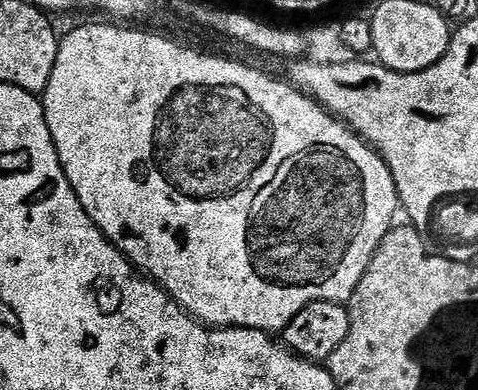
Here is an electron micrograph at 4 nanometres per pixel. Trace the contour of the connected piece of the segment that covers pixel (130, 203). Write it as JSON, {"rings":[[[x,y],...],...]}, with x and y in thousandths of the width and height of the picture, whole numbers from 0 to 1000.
{"rings":[[[205,54],[205,56],[213,56],[213,59],[188,59],[188,62],[184,62],[184,64],[182,64],[182,69],[163,69],[163,72],[159,72],[159,74],[157,74],[157,79],[146,79],[146,82],[142,82],[142,85],[140,85],[140,90],[136,90],[136,87],[132,87],[132,90],[130,90],[130,92],[128,92],[128,100],[126,100],[126,108],[123,108],[123,113],[121,113],[121,133],[119,133],[119,136],[117,136],[117,167],[109,167],[109,197],[107,197],[107,200],[105,200],[105,205],[103,205],[103,208],[100,208],[100,218],[98,218],[98,221],[96,221],[96,228],[94,228],[94,233],[90,233],[90,236],[88,236],[88,241],[86,241],[86,246],[84,246],[84,251],[86,251],[86,256],[88,256],[88,277],[90,277],[90,279],[92,279],[92,290],[94,290],[94,292],[96,292],[96,308],[98,308],[98,310],[100,310],[100,331],[103,331],[103,333],[105,333],[105,338],[107,338],[107,341],[109,341],[109,362],[111,362],[111,364],[113,364],[113,369],[115,369],[115,372],[117,372],[117,392],[119,392],[119,395],[121,395],[121,400],[123,400],[123,403],[126,403],[126,423],[128,423],[128,426],[130,426],[130,431],[132,431],[132,433],[134,433],[134,444],[136,444],[136,446],[138,446],[138,451],[140,451],[140,454],[142,454],[142,464],[144,464],[144,467],[146,467],[146,472],[149,472],[149,474],[151,474],[151,485],[153,485],[153,487],[155,487],[155,492],[157,492],[157,495],[159,495],[159,505],[161,505],[161,508],[163,508],[163,513],[165,513],[165,515],[167,515],[167,526],[169,526],[169,528],[172,528],[172,533],[176,533],[176,536],[178,536],[178,541],[180,541],[180,544],[182,544],[182,546],[184,546],[184,556],[192,556],[192,567],[195,567],[195,569],[197,569],[197,572],[199,572],[199,577],[201,577],[201,579],[205,579],[205,585],[209,585],[209,587],[211,587],[211,592],[213,592],[213,595],[218,595],[218,600],[220,600],[220,603],[222,603],[222,610],[224,610],[224,613],[228,613],[228,615],[230,615],[230,621],[232,621],[232,623],[236,623],[236,626],[238,626],[238,631],[241,631],[241,633],[245,633],[245,636],[247,636],[247,641],[249,641],[249,644],[253,644],[253,646],[255,646],[255,651],[257,651],[257,654],[262,654],[262,656],[264,656],[264,662],[266,662],[266,664],[270,664],[270,667],[272,667],[272,672],[274,672],[274,674],[278,674],[278,677],[280,677],[280,682],[282,682],[282,687],[287,687],[287,692],[291,692],[291,695],[295,695],[295,697],[299,697],[299,700],[303,700],[303,703],[305,703],[305,705],[308,705],[308,708],[312,708],[312,713],[316,713],[316,715],[320,715],[320,718],[322,718],[322,723],[324,723],[324,726],[328,726],[328,728],[331,728],[331,733],[333,733],[333,736],[337,736],[337,738],[339,738],[339,744],[341,744],[341,746],[345,746],[345,749],[347,749],[347,754],[349,754],[349,756],[358,756],[358,759],[360,759],[360,764],[362,764],[362,767],[364,767],[364,769],[368,769],[368,774],[372,774],[372,777],[374,777],[374,782],[379,782],[379,785],[381,785],[381,790],[385,790],[385,792],[387,792],[387,795],[389,795],[389,805],[393,805],[393,808],[404,808],[404,810],[406,810],[406,815],[408,815],[408,821],[412,821],[412,826],[418,826],[418,828],[429,828],[429,831],[433,831],[433,833],[437,833],[437,836],[444,836],[444,838],[452,838],[452,841],[458,841],[458,844],[462,844],[462,841],[467,841],[467,838],[517,838],[517,841],[519,841],[519,844],[536,844],[536,846],[538,846],[538,849],[554,849],[554,851],[559,851],[559,854],[586,854],[586,851],[588,851],[588,849],[592,849],[592,846],[594,846],[594,844],[596,844],[596,841],[598,841],[598,836],[600,836],[600,833],[603,833],[603,823],[611,823],[611,813],[619,813],[619,803],[628,803],[628,792],[636,792],[636,790],[638,790],[638,787],[642,787],[642,785],[644,785],[644,782],[653,782],[653,779],[655,779],[655,777],[659,777],[659,774],[661,774],[661,772],[695,772],[695,774],[697,774],[697,777],[711,777],[711,779],[718,779],[718,782],[724,782],[724,779],[730,779],[730,772],[732,772],[732,764],[736,764],[736,759],[738,759],[738,756],[741,756],[741,754],[743,754],[743,751],[745,751],[745,731],[753,731],[753,710],[762,710],[762,700],[764,700],[764,697],[766,697],[766,692],[768,692],[768,690],[770,690],[770,679],[772,679],[772,677],[774,677],[774,672],[776,672],[776,669],[778,669],[778,659],[780,659],[780,656],[782,656],[782,651],[785,651],[785,649],[787,649],[787,638],[789,638],[789,636],[791,636],[791,631],[793,631],[793,628],[795,628],[795,618],[803,618],[803,608],[805,608],[805,605],[808,605],[808,600],[810,600],[810,597],[814,597],[814,592],[816,592],[816,587],[818,587],[818,582],[822,582],[822,579],[826,579],[826,572],[828,572],[828,562],[824,562],[824,549],[828,549],[828,546],[831,546],[831,549],[835,549],[835,541],[837,541],[837,523],[835,523],[835,518],[833,518],[833,479],[831,479],[831,477],[828,477],[828,474],[826,474],[826,472],[824,472],[824,456],[822,456],[822,454],[820,454],[820,444],[818,444],[818,441],[816,441],[816,436],[814,436],[814,433],[812,433],[812,423],[810,423],[810,421],[808,421],[808,418],[805,418],[805,413],[803,413],[803,410],[799,410],[799,400],[797,400],[797,397],[793,397],[793,395],[791,395],[791,390],[789,390],[789,387],[785,387],[785,385],[782,385],[782,379],[780,379],[780,377],[776,377],[776,374],[774,374],[774,369],[772,369],[772,367],[768,367],[768,364],[766,364],[766,359],[764,359],[764,356],[759,356],[759,354],[757,354],[757,349],[753,349],[753,346],[745,346],[745,344],[741,344],[741,338],[738,338],[738,336],[734,336],[734,333],[732,333],[732,328],[730,328],[730,326],[726,326],[726,323],[724,323],[724,318],[722,318],[722,315],[718,315],[718,313],[713,313],[713,310],[709,310],[709,308],[705,308],[705,305],[701,305],[701,303],[699,303],[699,297],[697,297],[697,295],[692,295],[692,292],[690,292],[690,287],[688,287],[688,285],[684,285],[684,282],[682,282],[682,277],[680,277],[680,274],[669,274],[669,272],[665,272],[665,267],[663,267],[663,264],[659,264],[659,262],[657,262],[657,256],[655,256],[655,254],[651,254],[651,251],[649,251],[649,246],[646,246],[646,244],[642,244],[642,241],[638,241],[638,238],[634,238],[634,236],[630,236],[630,233],[626,233],[626,231],[623,231],[623,226],[621,226],[621,223],[617,223],[617,221],[613,221],[613,218],[609,218],[609,215],[607,215],[607,213],[605,213],[605,210],[598,210],[598,208],[592,208],[592,213],[588,213],[588,208],[586,208],[586,205],[582,205],[582,203],[571,203],[571,197],[569,197],[569,195],[565,195],[565,192],[554,192],[554,187],[552,187],[552,185],[548,185],[548,182],[538,182],[538,177],[536,177],[536,174],[531,174],[531,172],[513,172],[513,167],[510,167],[510,164],[506,164],[506,162],[496,162],[496,156],[494,156],[494,154],[490,154],[490,151],[462,151],[462,146],[460,146],[460,144],[456,144],[456,141],[421,141],[421,136],[418,136],[418,133],[414,133],[414,131],[404,131],[404,126],[402,126],[402,123],[397,123],[397,121],[379,121],[379,115],[377,115],[377,113],[372,113],[372,110],[362,110],[362,105],[360,105],[360,103],[356,103],[356,100],[345,100],[345,95],[343,95],[343,92],[339,92],[339,90],[312,90],[312,85],[310,85],[310,82],[305,82],[305,79],[278,79],[278,74],[276,74],[276,72],[272,72],[272,69],[278,69],[278,67],[272,67],[272,64],[232,64],[232,62],[230,62],[230,59],[228,59],[228,56],[222,56],[222,54]]]}

